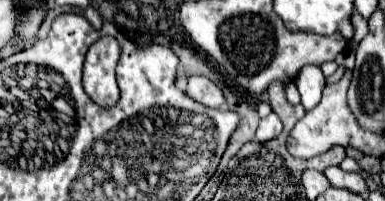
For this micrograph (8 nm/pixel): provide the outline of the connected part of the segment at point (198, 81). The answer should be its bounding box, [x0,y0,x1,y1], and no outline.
[187,76,225,108]

